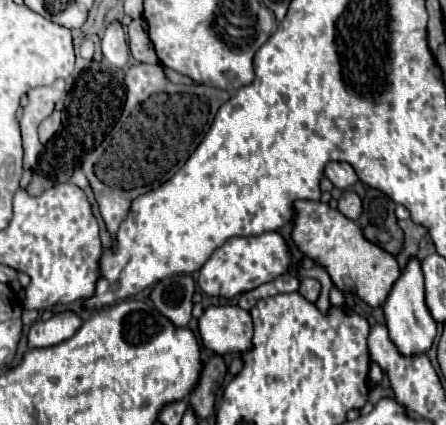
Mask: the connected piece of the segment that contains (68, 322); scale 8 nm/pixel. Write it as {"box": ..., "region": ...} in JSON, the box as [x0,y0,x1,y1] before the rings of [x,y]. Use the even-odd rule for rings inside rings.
{"box":[29,312,83,348],"region":[[[77,312],[55,314],[47,322],[37,320],[29,330],[29,348],[47,348],[71,338],[83,324]]]}

